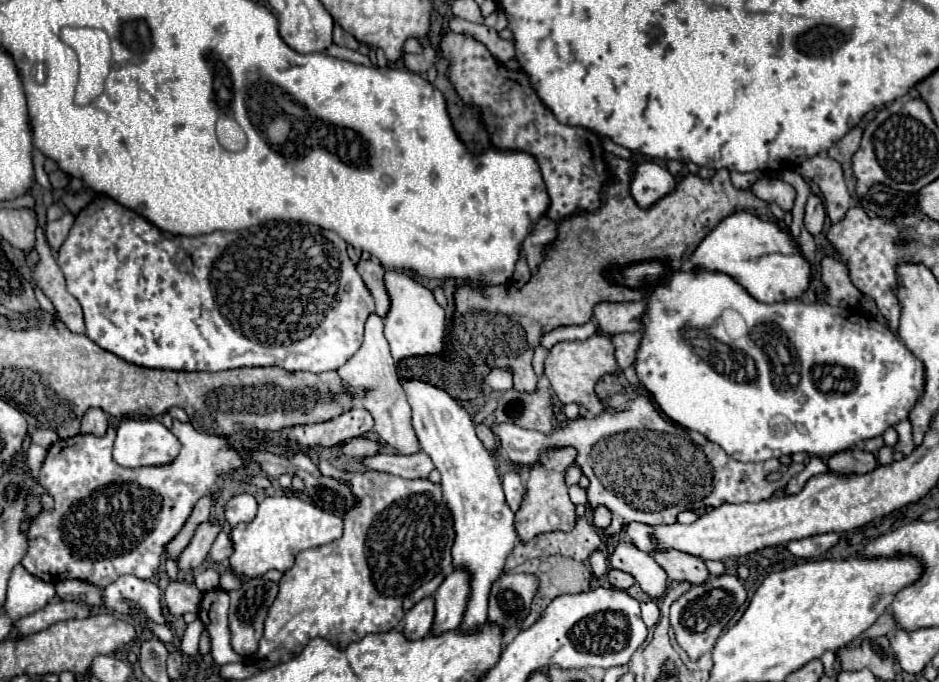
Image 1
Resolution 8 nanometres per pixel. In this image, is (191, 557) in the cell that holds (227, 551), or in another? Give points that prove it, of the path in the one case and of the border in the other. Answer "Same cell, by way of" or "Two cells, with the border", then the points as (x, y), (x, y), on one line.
Two cells, with the border (209, 561), (209, 551), (211, 550), (211, 547), (213, 546), (213, 543), (215, 542), (217, 535), (220, 532), (222, 532)

